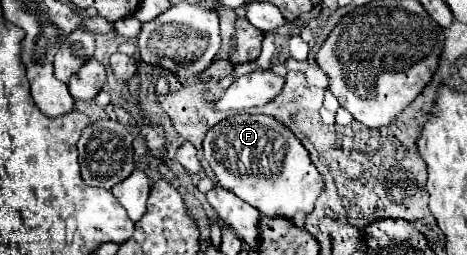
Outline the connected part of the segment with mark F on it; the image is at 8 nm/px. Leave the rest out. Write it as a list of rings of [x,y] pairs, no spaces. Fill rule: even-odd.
[[[262,114],[230,116],[206,132],[202,148],[204,148],[204,158],[210,162],[218,178],[218,184],[234,192],[250,206],[258,208],[262,214],[286,216],[286,218],[294,218],[296,212],[308,214],[314,210],[314,202],[324,190],[324,178],[320,176],[318,168],[312,164],[308,150],[300,144],[300,140],[294,136],[294,132],[288,126],[284,126],[272,116],[262,116]]]

